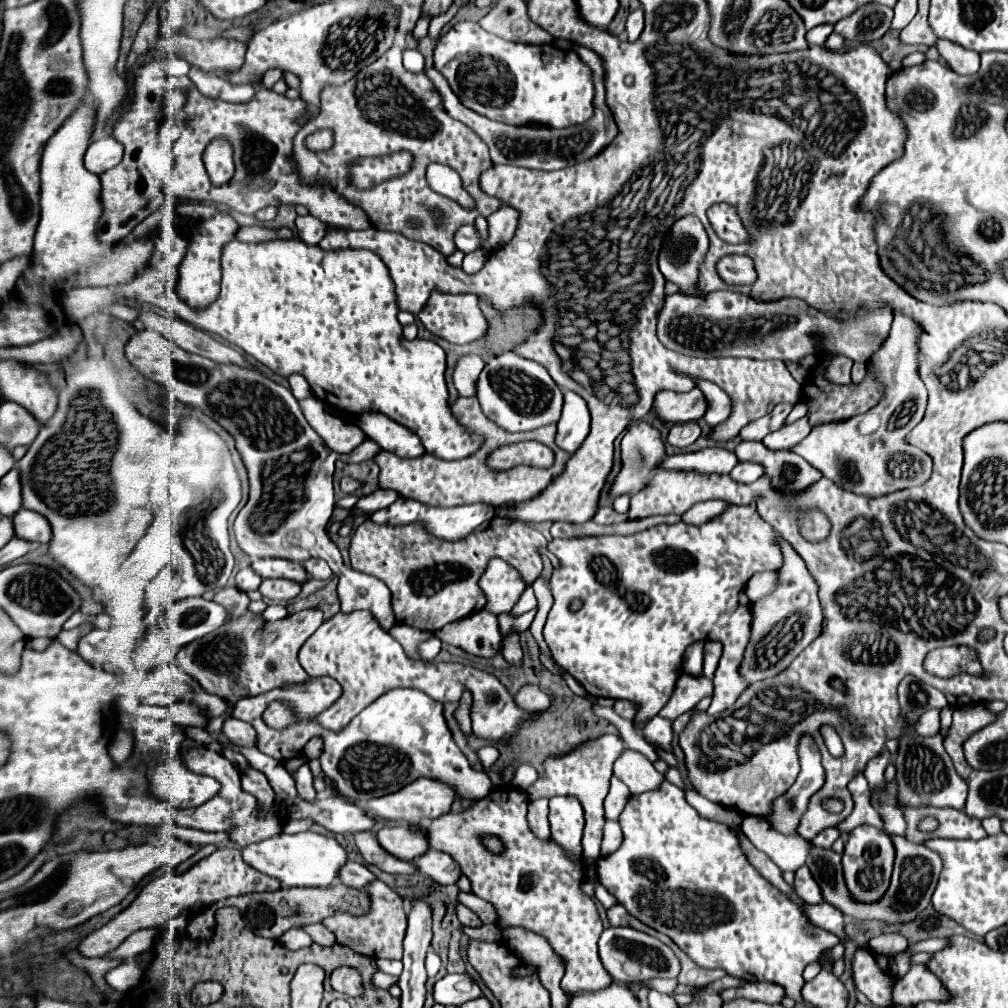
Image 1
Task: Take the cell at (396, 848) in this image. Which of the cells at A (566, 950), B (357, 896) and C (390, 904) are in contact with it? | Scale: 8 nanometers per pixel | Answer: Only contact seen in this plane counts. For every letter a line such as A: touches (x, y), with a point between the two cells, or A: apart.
A: touches (428, 838)
B: apart
C: apart

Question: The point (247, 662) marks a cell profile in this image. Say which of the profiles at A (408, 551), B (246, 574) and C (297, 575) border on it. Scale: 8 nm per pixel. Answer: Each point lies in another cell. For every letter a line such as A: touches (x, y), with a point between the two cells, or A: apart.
A: apart
B: touches (240, 589)
C: apart

